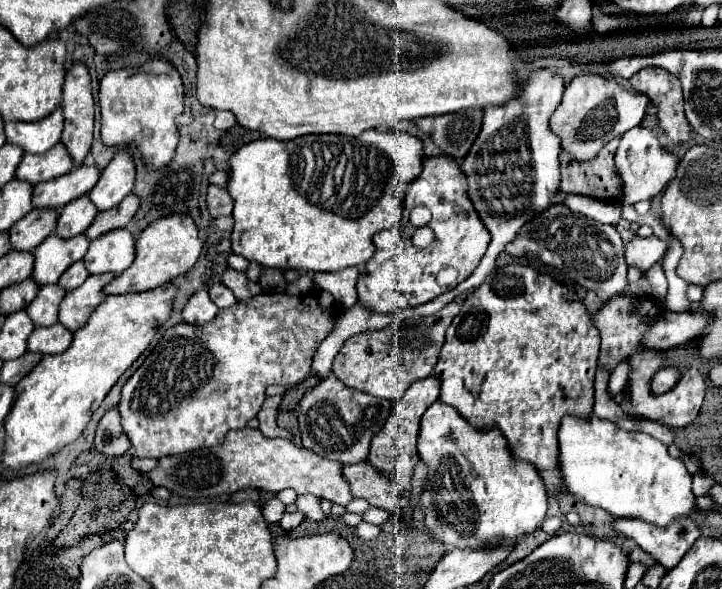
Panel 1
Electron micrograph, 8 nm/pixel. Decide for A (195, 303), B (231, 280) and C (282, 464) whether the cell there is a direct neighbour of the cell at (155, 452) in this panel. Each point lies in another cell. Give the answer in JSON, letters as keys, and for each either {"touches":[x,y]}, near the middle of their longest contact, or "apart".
{"A":{"touches":[202,324]},"B":{"touches":[250,296]},"C":{"touches":[203,447]}}

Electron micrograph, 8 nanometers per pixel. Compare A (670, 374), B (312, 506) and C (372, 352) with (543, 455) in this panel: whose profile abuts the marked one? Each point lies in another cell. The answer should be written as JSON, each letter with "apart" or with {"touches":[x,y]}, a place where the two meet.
{"A":"apart","B":"apart","C":{"touches":[444,339]}}

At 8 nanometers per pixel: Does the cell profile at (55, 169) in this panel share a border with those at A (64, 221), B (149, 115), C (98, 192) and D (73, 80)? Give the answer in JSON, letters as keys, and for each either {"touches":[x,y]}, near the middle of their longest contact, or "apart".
{"A":"apart","B":"apart","C":"apart","D":{"touches":[67,152]}}

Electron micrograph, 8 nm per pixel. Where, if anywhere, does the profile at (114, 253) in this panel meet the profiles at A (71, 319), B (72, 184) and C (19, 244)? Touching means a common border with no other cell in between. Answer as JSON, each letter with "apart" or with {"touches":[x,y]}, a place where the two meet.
{"A":{"touches":[103,273]},"B":"apart","C":"apart"}

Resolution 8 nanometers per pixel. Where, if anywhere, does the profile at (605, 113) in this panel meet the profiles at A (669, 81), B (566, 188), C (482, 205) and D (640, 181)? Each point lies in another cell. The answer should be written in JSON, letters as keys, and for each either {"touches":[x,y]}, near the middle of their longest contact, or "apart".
{"A":{"touches":[642,93]},"B":{"touches":[591,157]},"C":{"touches":[549,119]},"D":{"touches":[629,129]}}

